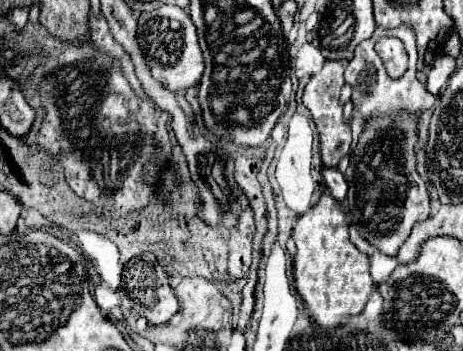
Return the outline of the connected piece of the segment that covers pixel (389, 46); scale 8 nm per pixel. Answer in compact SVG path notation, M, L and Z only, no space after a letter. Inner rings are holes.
M393 37L381 38L375 44L375 51L381 57L387 73L391 77L401 77L405 73L405 65L407 65L407 55L405 55L405 47L403 43Z

